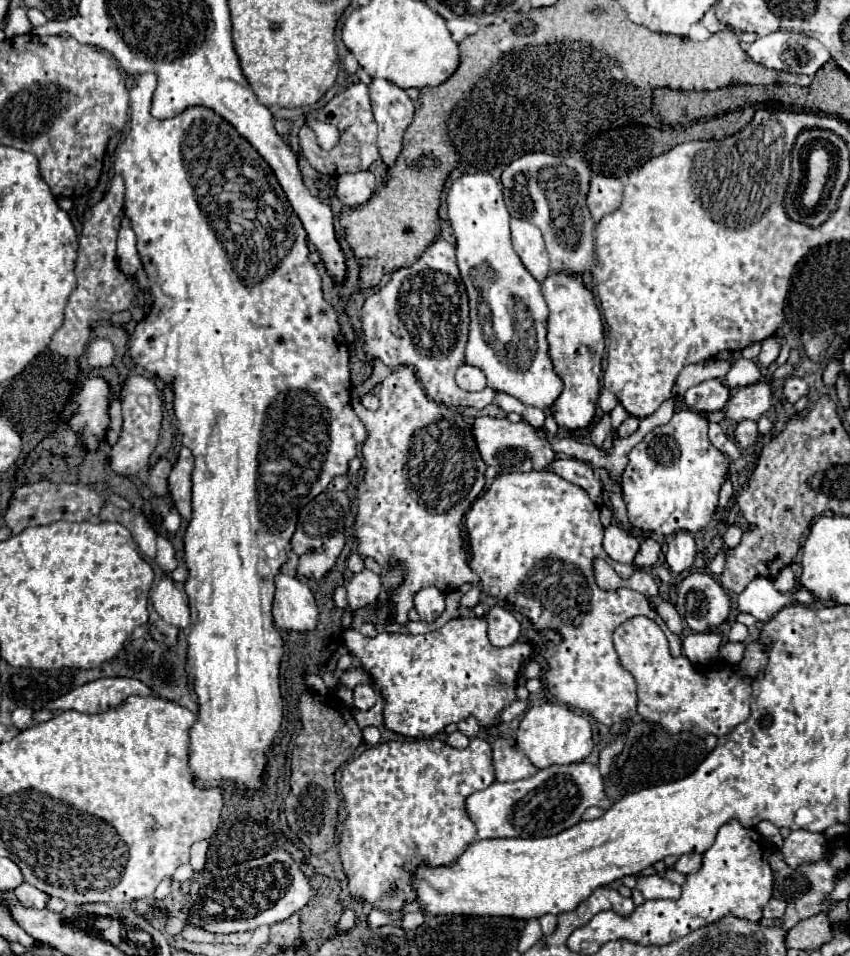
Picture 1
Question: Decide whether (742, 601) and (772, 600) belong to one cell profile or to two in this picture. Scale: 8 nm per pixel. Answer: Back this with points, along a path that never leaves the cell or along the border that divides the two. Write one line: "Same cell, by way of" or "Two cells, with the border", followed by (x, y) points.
Same cell, by way of (757, 603)

